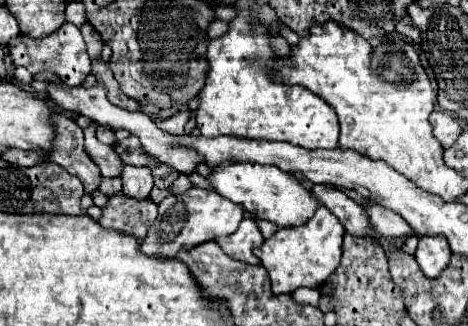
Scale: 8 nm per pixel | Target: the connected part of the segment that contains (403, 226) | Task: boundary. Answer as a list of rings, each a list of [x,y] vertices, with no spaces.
[[[369,201],[369,205],[365,209],[369,211],[369,221],[373,223],[373,229],[379,235],[393,237],[393,239],[401,239],[401,237],[413,235],[413,229],[409,227],[409,223],[405,223],[401,219],[401,215],[397,215],[395,211],[389,211],[389,209],[381,207],[375,201]]]

